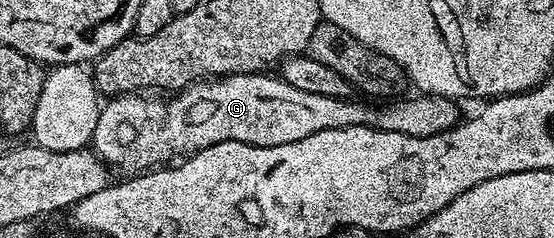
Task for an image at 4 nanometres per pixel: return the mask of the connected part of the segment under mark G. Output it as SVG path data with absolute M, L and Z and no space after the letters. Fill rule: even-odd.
M270 72L224 74L191 82L177 91L176 96L167 97L170 98L167 102L162 99L165 97L150 92L119 93L101 107L92 149L107 167L133 176L224 140L253 146L275 146L304 140L304 136L312 136L312 132L353 126L371 126L377 130L423 138L450 130L460 121L459 103L453 98L419 93L414 96L418 98L402 96L378 105L354 96L337 98L304 92L300 88L292 88L292 84L282 77L274 75L273 78L272 75Z

